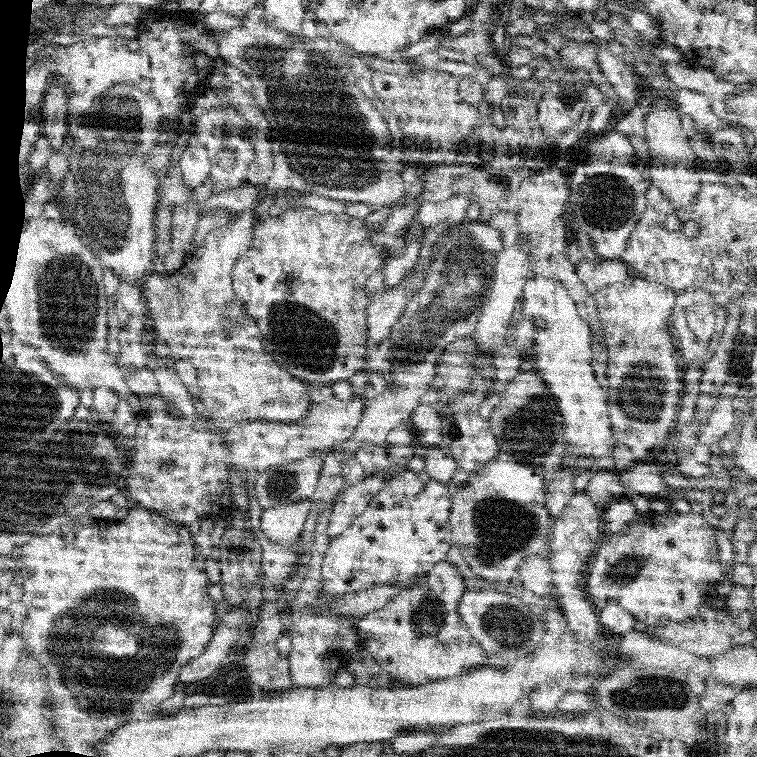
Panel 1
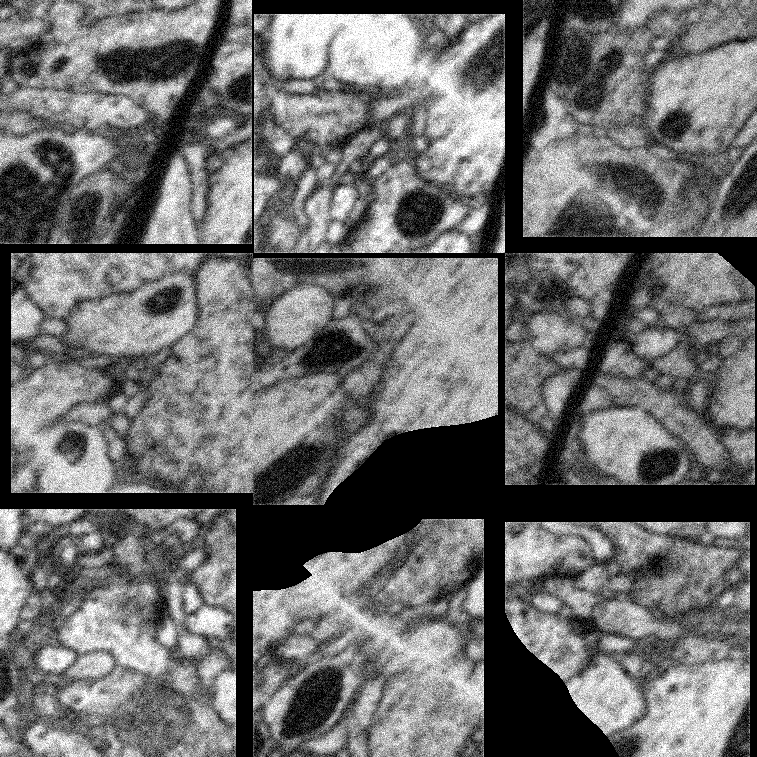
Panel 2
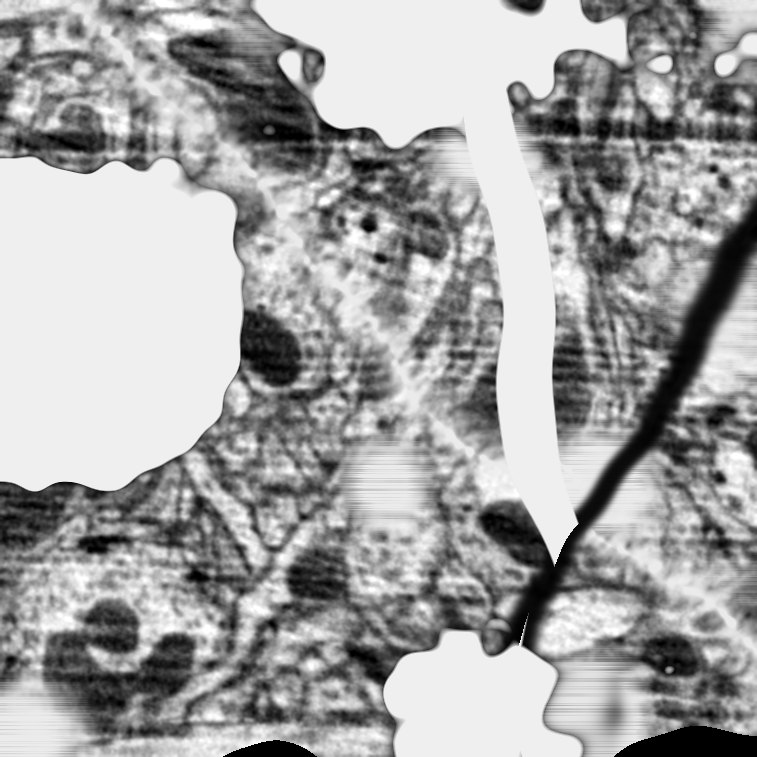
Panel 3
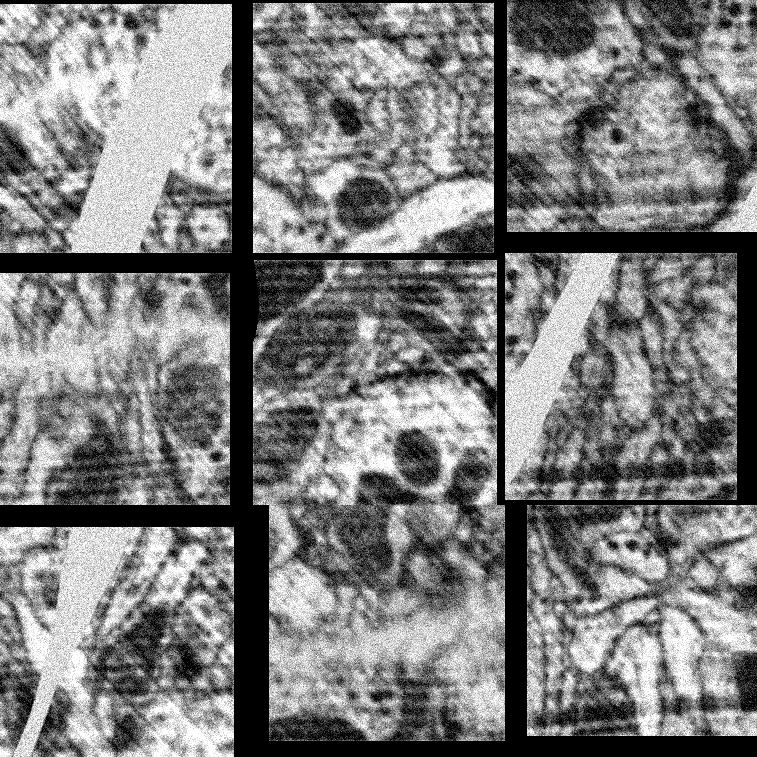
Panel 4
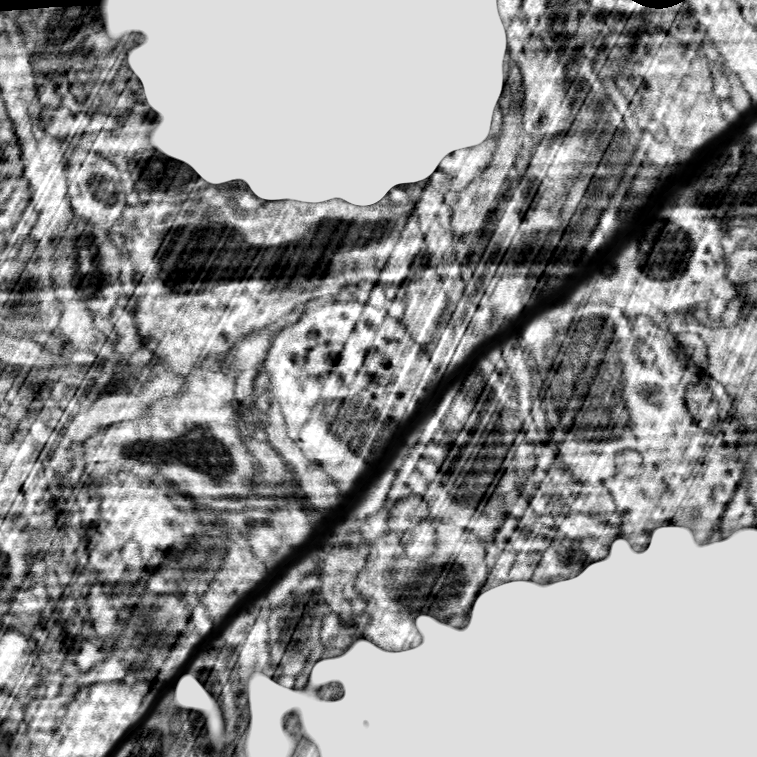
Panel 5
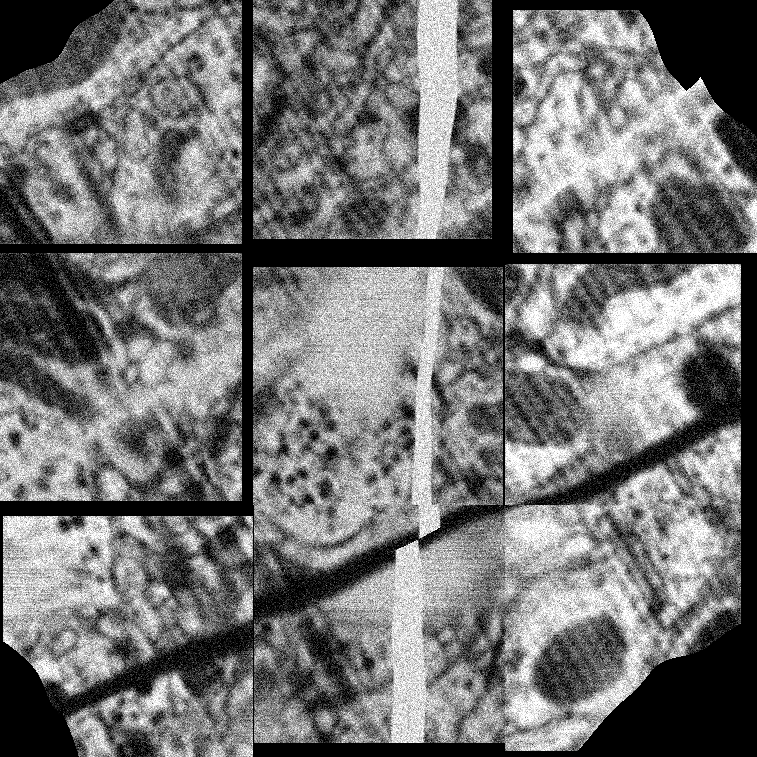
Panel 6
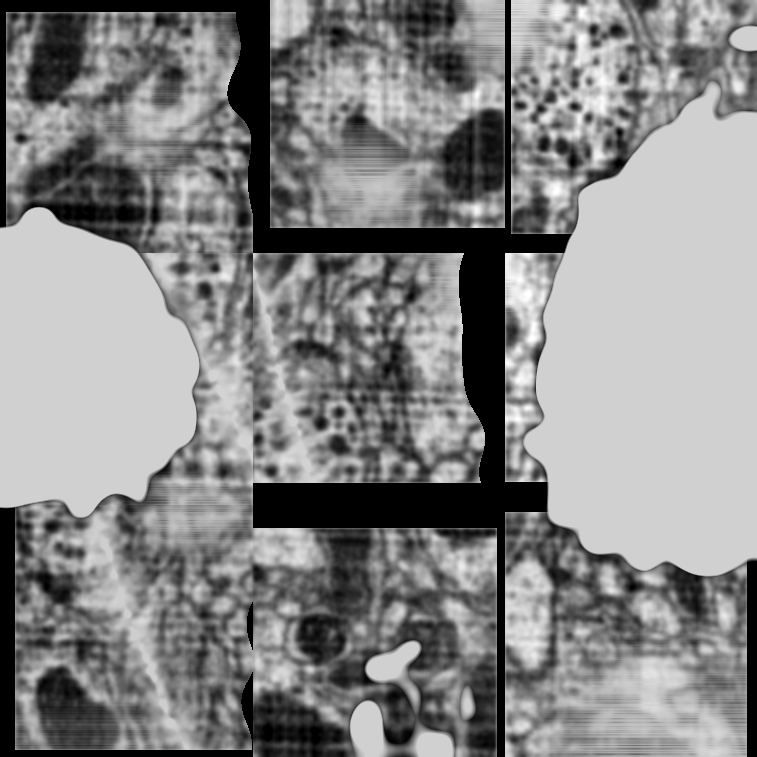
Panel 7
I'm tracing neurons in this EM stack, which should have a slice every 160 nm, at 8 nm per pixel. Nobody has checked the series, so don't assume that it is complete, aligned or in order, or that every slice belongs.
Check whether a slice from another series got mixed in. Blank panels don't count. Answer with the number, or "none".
2

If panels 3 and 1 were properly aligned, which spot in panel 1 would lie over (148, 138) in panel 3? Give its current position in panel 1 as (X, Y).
(188, 126)

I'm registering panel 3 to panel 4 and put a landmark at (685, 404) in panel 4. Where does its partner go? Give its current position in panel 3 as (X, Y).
(704, 69)

